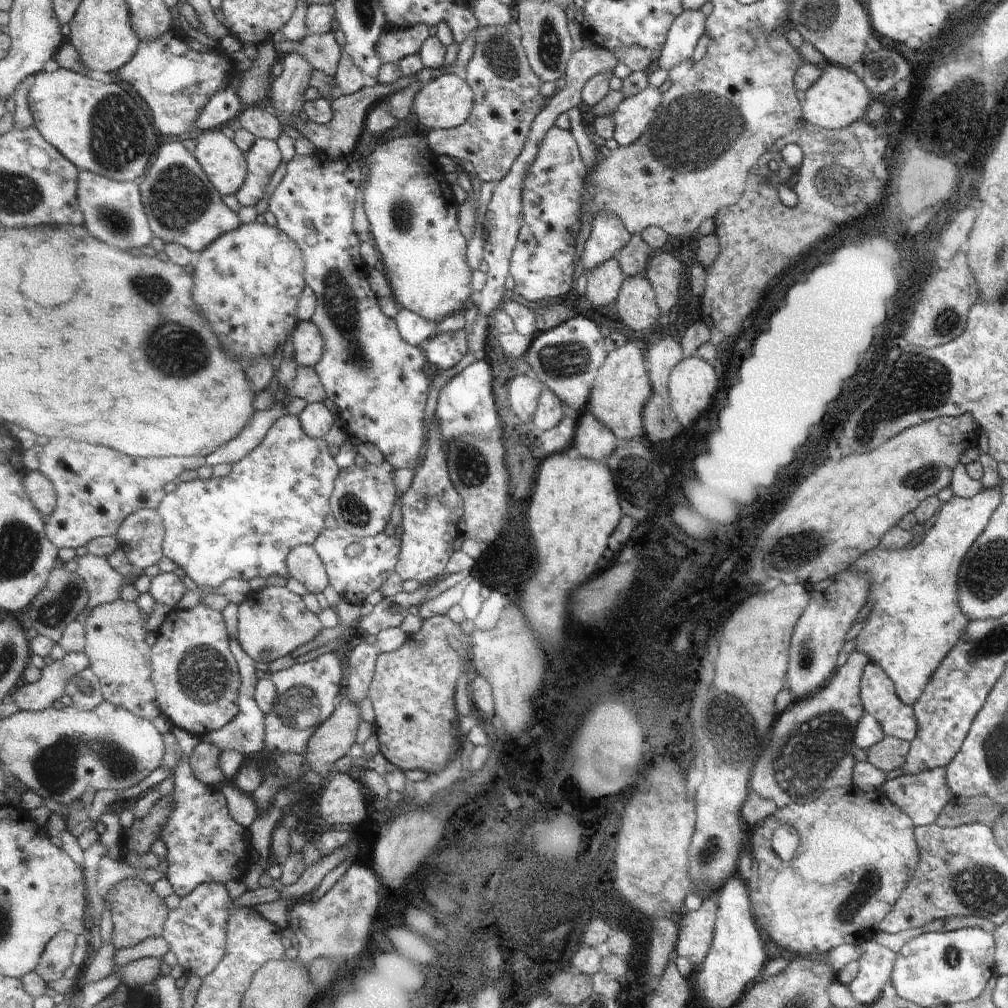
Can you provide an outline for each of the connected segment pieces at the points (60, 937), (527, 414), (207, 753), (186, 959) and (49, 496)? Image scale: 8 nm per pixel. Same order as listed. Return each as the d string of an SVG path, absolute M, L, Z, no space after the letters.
M60 932L45 949L41 966L37 973L47 982L63 978L63 974L73 966L74 952L77 950L77 936L73 932Z
M532 373L517 376L509 386L509 400L521 421L534 422L541 396L539 380Z
M199 743L193 750L191 754L193 774L196 774L205 786L217 788L220 783L227 781L225 773L219 766L221 755L221 750L215 744Z
M219 882L204 884L180 899L179 906L170 912L161 937L168 944L168 950L177 955L177 964L185 968L187 975L208 977L228 953L233 893L234 890L227 890L225 884Z
M38 470L25 475L25 490L44 516L53 514L57 508L57 490L53 482Z

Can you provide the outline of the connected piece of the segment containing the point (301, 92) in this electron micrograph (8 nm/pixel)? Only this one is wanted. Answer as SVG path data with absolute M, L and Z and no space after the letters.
M286 54L282 65L283 72L273 81L269 100L275 104L285 132L285 126L292 126L287 118L304 110L306 93L313 84L315 68L301 54Z

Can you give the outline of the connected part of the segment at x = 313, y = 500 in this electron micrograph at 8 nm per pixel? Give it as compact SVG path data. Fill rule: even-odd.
M287 414L282 416L273 424L273 428L269 430L267 438L263 440L257 448L254 448L243 460L239 460L232 465L231 474L225 478L196 478L177 486L172 493L167 493L164 501L158 508L159 516L163 518L165 524L165 542L163 542L162 551L165 557L176 562L180 568L192 579L198 586L219 588L223 582L229 579L249 580L257 576L268 577L273 575L287 576L290 574L288 569L288 556L297 546L311 546L315 544L320 534L324 532L325 520L327 516L332 514L332 496L336 493L337 478L340 477L342 468L337 462L336 456L332 456L329 452L329 444L325 439L311 438L305 432L304 426L301 424L300 415Z

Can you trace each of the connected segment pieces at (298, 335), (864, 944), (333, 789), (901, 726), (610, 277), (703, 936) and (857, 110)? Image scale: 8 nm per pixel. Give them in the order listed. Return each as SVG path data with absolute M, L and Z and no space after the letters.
M299 321L292 336L293 356L298 368L315 368L323 358L325 340L313 321Z
M872 939L861 940L857 945L861 948L861 958L857 961L857 974L847 990L857 1004L868 1006L880 996L883 986L890 981L895 953Z
M351 774L330 775L324 783L319 801L321 819L329 826L337 824L357 825L367 818L367 802L361 784Z
M868 662L863 667L861 680L859 681L859 702L861 702L863 712L877 722L879 728L887 737L898 738L908 743L915 738L917 723L915 722L912 707L907 706L897 698L893 682L873 662Z
M618 257L611 258L587 274L585 296L595 306L616 302L626 277Z
M706 898L696 911L688 911L679 919L680 932L675 955L684 956L697 968L709 950L714 922L715 900Z
M828 64L821 76L804 90L801 107L801 124L806 123L821 129L843 128L852 122L864 119L867 106L871 103L870 92L862 80L850 69Z

